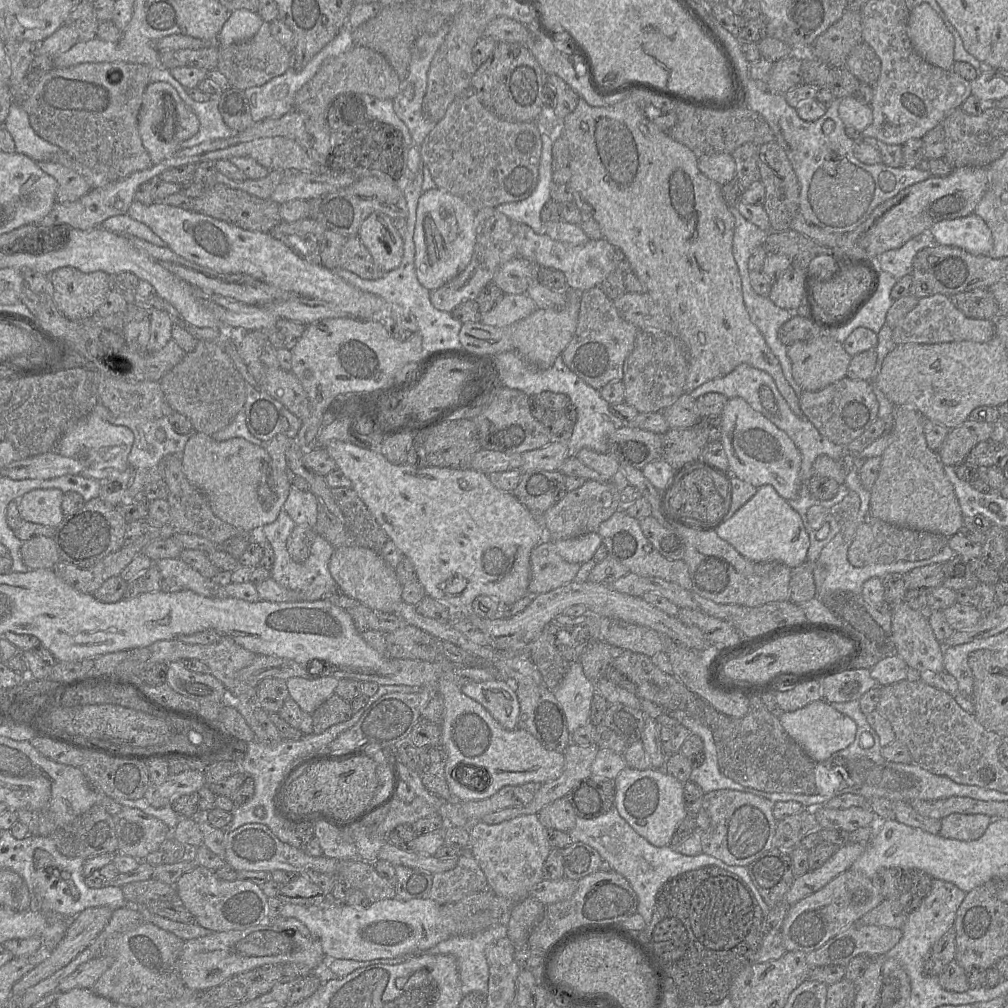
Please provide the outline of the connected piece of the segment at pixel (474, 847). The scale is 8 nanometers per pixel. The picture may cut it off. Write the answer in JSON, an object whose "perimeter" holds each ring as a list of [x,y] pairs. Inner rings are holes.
{"perimeter":[[[537,814],[522,815],[496,825],[483,821],[469,825],[469,848],[492,892],[514,903],[529,897],[534,886],[543,880],[543,864],[553,849],[547,831]]]}

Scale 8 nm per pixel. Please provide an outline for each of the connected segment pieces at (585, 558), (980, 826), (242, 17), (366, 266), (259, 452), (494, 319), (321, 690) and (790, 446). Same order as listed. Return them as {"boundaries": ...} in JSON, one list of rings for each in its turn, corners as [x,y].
{"boundaries":[[[[592,532],[570,539],[558,539],[553,542],[558,553],[564,560],[578,564],[584,564],[590,561],[602,543],[598,532]]],[[[952,813],[941,819],[939,835],[960,841],[975,841],[987,830],[993,818],[984,814]]],[[[247,9],[232,11],[219,33],[218,45],[228,46],[252,38],[263,22],[264,20],[257,12]]],[[[358,236],[347,237],[340,252],[340,268],[367,280],[380,279],[387,273],[375,263]]],[[[193,432],[181,460],[186,478],[206,496],[214,515],[246,533],[278,518],[292,486],[291,474],[278,470],[264,447],[241,437],[216,441]]],[[[505,294],[489,312],[482,314],[481,322],[495,327],[511,325],[536,311],[533,299],[525,294]]],[[[332,676],[316,679],[291,677],[286,680],[290,697],[305,712],[312,714],[335,693],[339,680]]],[[[740,397],[729,399],[720,416],[719,441],[728,459],[727,470],[731,477],[735,476],[756,488],[772,485],[785,500],[795,499],[801,488],[801,454],[789,436]]]]}

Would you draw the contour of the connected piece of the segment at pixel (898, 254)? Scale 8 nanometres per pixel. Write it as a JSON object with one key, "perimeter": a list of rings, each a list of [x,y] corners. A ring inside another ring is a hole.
{"perimeter":[[[925,231],[908,240],[902,247],[882,253],[874,263],[879,271],[888,272],[898,280],[912,274],[913,260],[920,250],[935,245],[937,242],[934,236]]]}

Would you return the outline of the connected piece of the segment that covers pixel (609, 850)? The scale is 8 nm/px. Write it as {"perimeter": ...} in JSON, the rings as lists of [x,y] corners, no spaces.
{"perimeter":[[[614,805],[607,813],[592,819],[577,817],[575,827],[568,832],[573,842],[583,842],[598,851],[603,860],[607,861],[612,870],[625,877],[638,897],[637,913],[648,925],[651,922],[655,906],[655,898],[659,888],[668,880],[684,872],[703,866],[717,866],[741,878],[749,887],[764,916],[769,911],[758,890],[753,885],[745,866],[730,866],[723,861],[700,853],[695,856],[683,855],[671,846],[656,847],[640,836],[618,813]]]}

